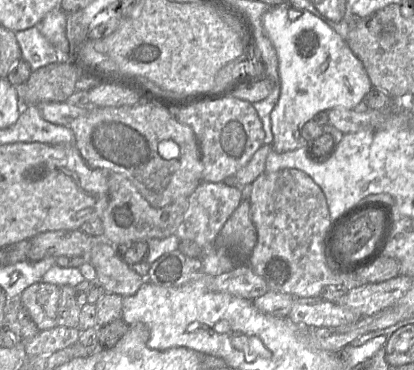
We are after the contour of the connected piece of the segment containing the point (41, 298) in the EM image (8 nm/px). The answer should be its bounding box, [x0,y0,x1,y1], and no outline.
[20,282,61,331]

